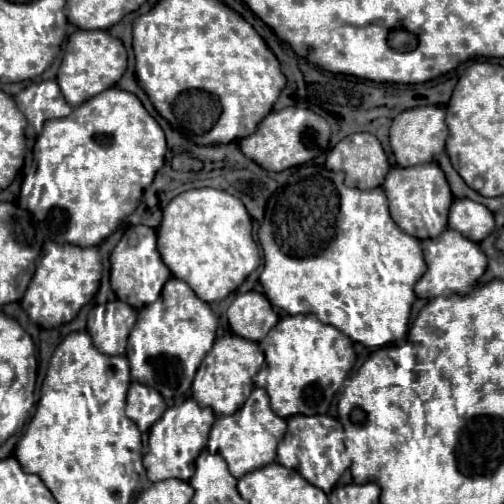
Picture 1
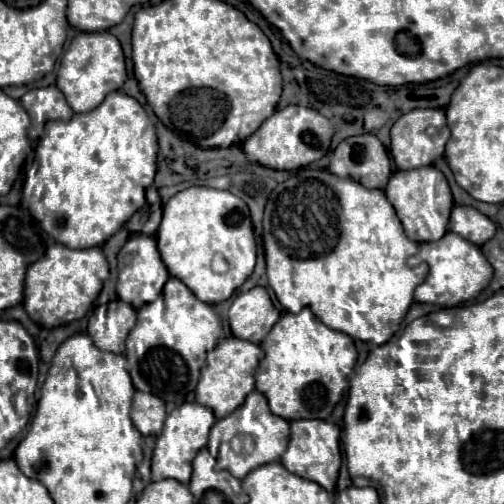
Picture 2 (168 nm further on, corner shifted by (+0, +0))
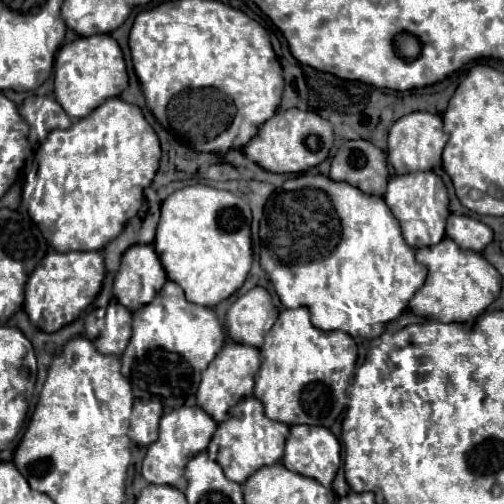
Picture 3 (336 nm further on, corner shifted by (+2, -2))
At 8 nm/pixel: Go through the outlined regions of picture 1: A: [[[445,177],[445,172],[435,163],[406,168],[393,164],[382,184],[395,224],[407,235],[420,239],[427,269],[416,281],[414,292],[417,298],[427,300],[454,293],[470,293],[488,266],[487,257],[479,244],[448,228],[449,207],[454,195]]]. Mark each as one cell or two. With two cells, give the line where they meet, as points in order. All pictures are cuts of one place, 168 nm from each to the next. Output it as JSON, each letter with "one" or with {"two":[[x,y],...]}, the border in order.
{"A":{"two":[[447,228],[445,227],[436,236],[420,240]]}}

